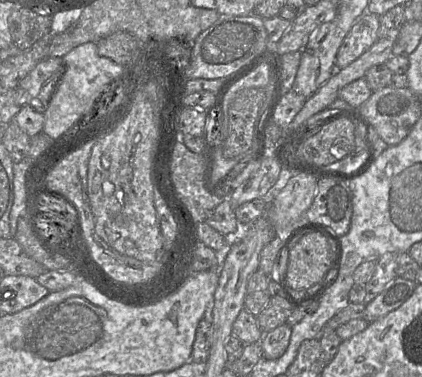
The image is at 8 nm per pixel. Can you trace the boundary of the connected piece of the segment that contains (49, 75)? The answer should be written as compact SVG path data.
M46 57L41 60L16 87L16 104L30 105L44 113L51 96L64 73L62 57Z

